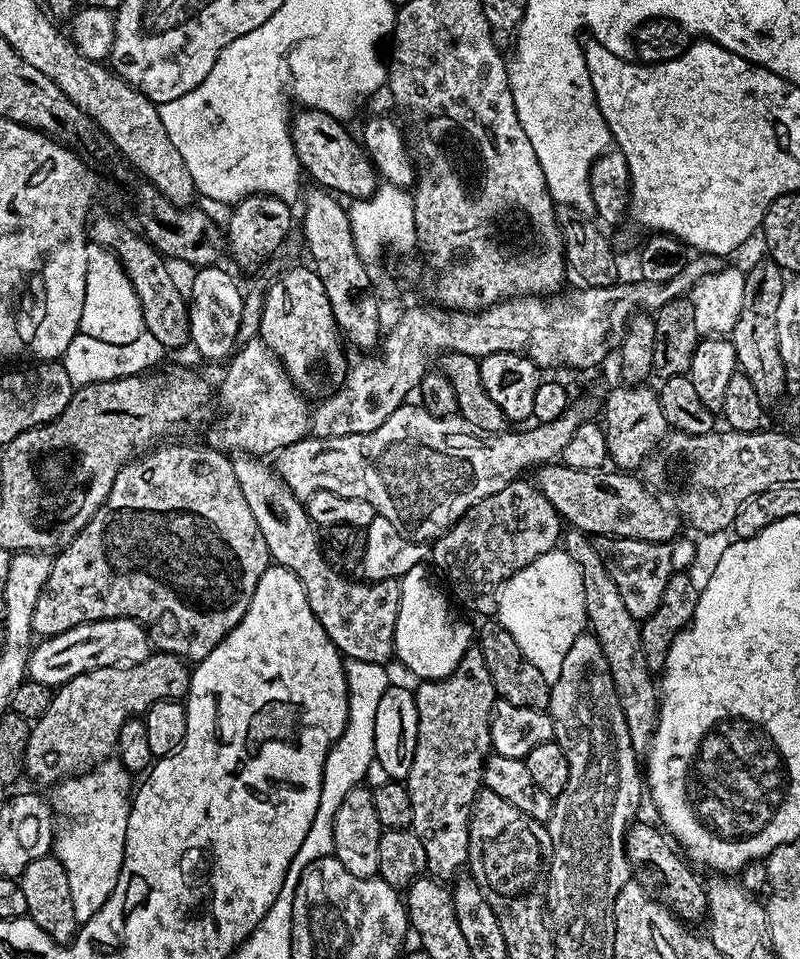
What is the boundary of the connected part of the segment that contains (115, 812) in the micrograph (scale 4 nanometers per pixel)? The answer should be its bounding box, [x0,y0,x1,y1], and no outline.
[54,758,134,921]

